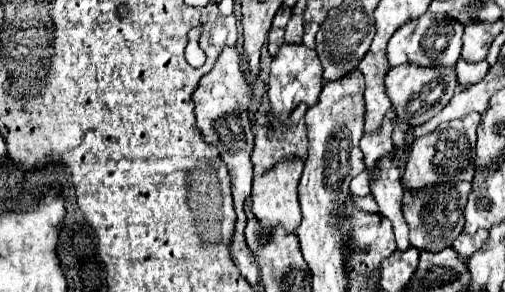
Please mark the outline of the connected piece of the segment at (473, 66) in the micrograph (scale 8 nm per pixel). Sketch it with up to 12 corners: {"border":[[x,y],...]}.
{"border":[[488,62],[456,63],[458,86],[468,88],[488,72]]}

